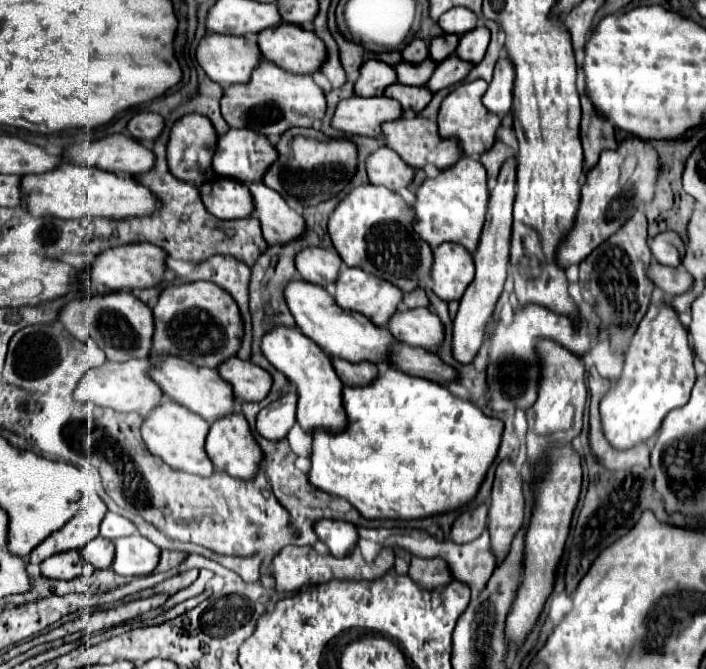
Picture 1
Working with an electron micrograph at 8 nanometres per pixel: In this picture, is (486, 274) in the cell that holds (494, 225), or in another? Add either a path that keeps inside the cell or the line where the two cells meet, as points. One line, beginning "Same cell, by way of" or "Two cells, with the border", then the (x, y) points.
Same cell, by way of (488, 250)

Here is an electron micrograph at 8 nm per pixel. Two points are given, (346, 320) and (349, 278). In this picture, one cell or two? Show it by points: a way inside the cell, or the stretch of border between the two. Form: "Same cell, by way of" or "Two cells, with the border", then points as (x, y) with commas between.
Two cells, with the border (332, 293), (335, 303), (341, 309), (357, 311), (357, 313), (368, 317), (369, 321), (372, 321), (377, 327), (386, 328)

